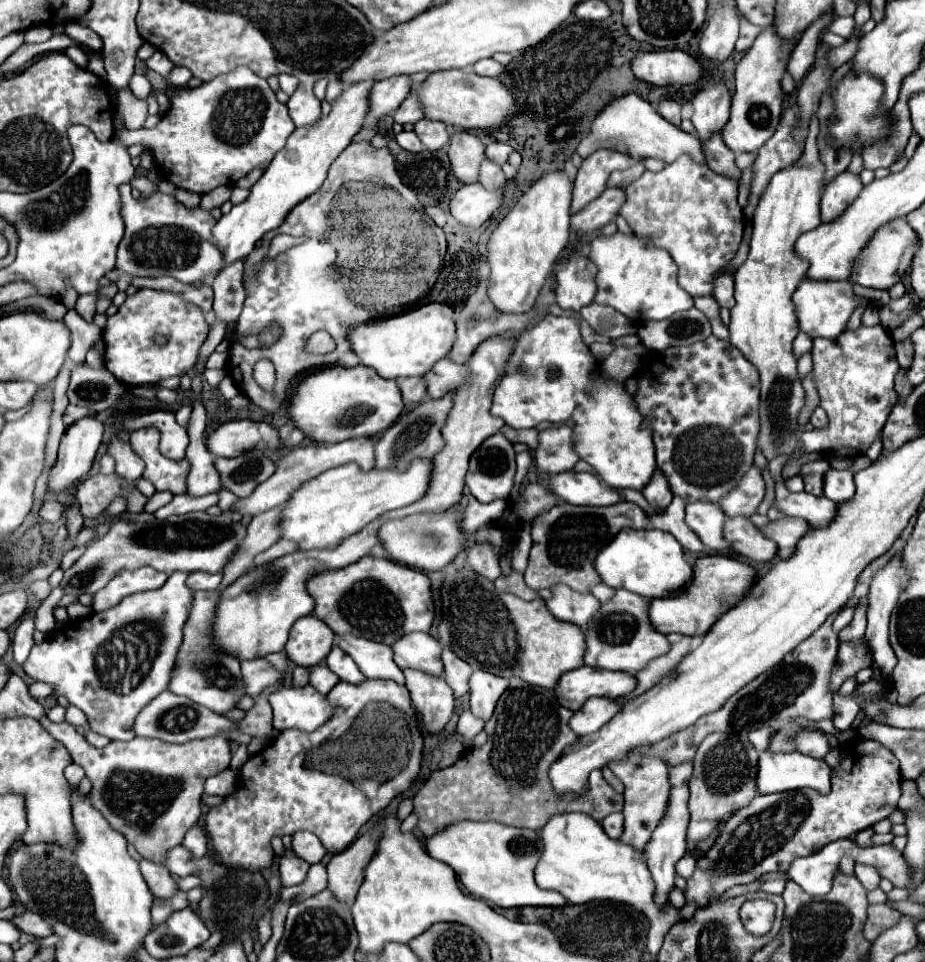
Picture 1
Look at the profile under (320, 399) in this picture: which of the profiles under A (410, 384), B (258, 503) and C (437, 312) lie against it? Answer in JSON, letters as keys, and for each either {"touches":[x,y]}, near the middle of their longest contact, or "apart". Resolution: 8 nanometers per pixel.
{"A":{"touches":[401,394]},"B":{"touches":[357,437]},"C":{"touches":[377,373]}}

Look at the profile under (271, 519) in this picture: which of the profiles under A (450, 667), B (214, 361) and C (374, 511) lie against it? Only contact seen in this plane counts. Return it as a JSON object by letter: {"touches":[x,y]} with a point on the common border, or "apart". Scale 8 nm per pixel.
{"A":"apart","B":"apart","C":{"touches":[281,520]}}

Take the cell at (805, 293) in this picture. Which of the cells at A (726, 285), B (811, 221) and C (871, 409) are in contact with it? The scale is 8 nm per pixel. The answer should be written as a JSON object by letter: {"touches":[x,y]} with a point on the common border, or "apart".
{"A":"apart","B":{"touches":[795,304]},"C":{"touches":[829,337]}}

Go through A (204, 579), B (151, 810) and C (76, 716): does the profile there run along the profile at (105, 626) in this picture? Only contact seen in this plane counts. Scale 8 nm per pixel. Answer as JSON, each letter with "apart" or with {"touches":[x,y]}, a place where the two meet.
{"A":{"touches":[187,584]},"B":{"touches":[122,740]},"C":{"touches":[81,711]}}

